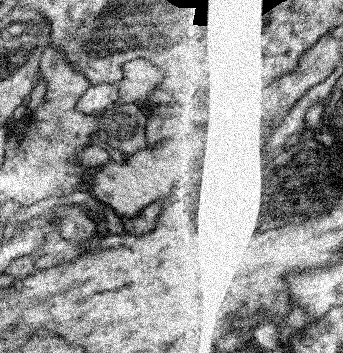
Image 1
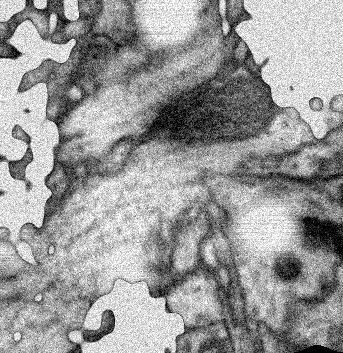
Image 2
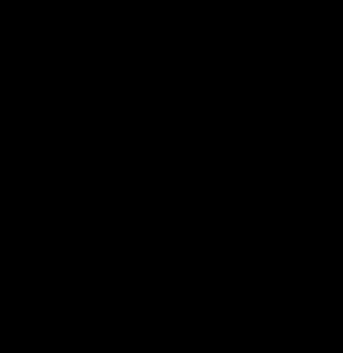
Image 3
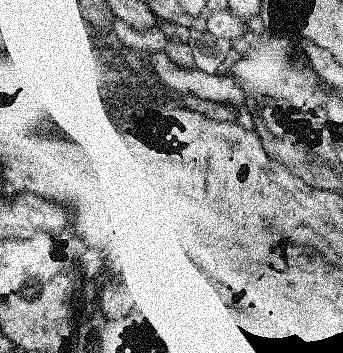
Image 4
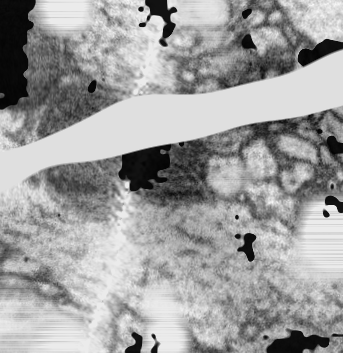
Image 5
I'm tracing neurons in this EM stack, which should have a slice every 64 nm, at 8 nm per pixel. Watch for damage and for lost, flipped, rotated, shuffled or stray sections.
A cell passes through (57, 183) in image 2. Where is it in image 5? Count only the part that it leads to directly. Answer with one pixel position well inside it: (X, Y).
(298, 175)

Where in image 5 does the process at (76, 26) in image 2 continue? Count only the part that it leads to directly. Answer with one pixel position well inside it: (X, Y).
(268, 43)

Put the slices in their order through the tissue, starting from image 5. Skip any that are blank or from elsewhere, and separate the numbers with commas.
5, 4, 1, 2

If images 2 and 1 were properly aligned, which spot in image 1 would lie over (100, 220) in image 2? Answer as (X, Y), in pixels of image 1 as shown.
(136, 283)

